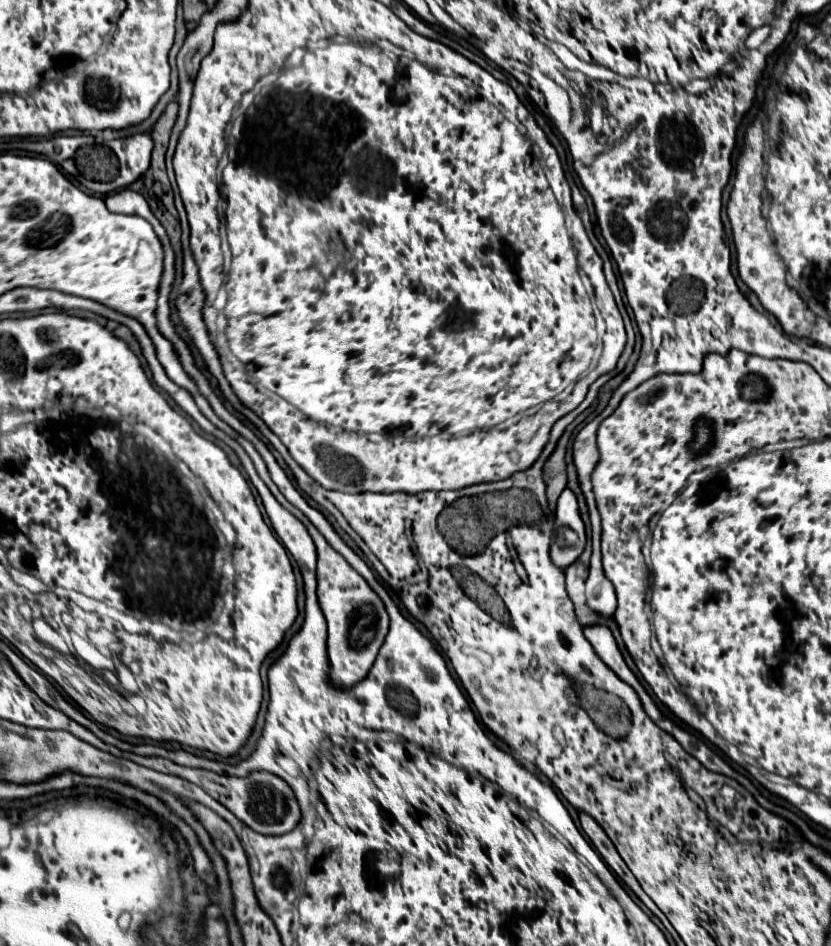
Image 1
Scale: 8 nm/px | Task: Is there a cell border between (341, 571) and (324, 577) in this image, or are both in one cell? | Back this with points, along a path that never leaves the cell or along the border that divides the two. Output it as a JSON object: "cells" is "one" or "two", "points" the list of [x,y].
{"cells":"one","points":[[331,579]]}

